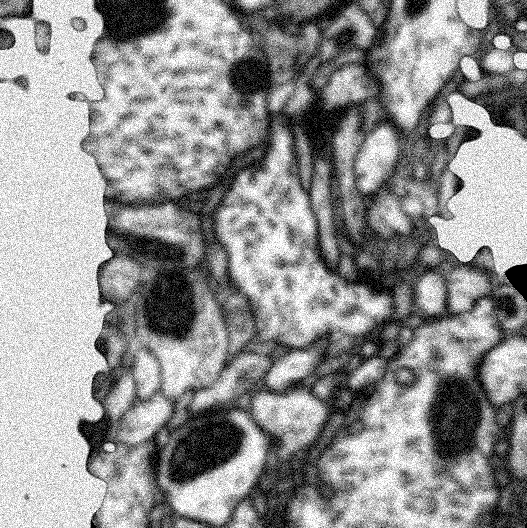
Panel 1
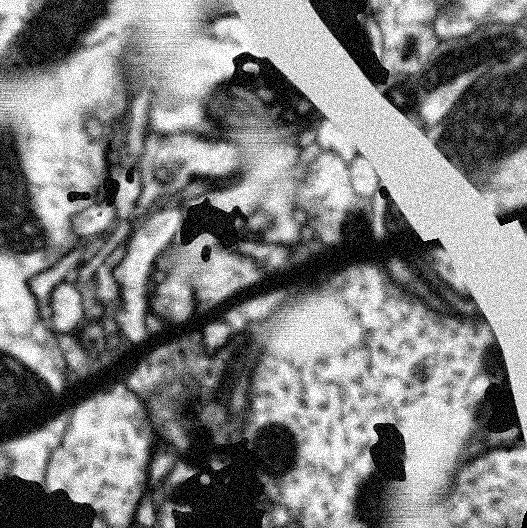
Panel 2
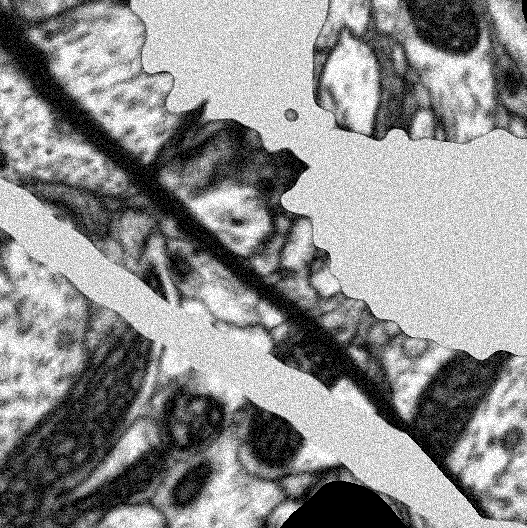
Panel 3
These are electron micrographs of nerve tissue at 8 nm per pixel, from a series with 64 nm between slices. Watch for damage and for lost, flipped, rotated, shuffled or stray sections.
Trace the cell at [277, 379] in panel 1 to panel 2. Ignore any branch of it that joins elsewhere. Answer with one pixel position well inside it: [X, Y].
[132, 274]

